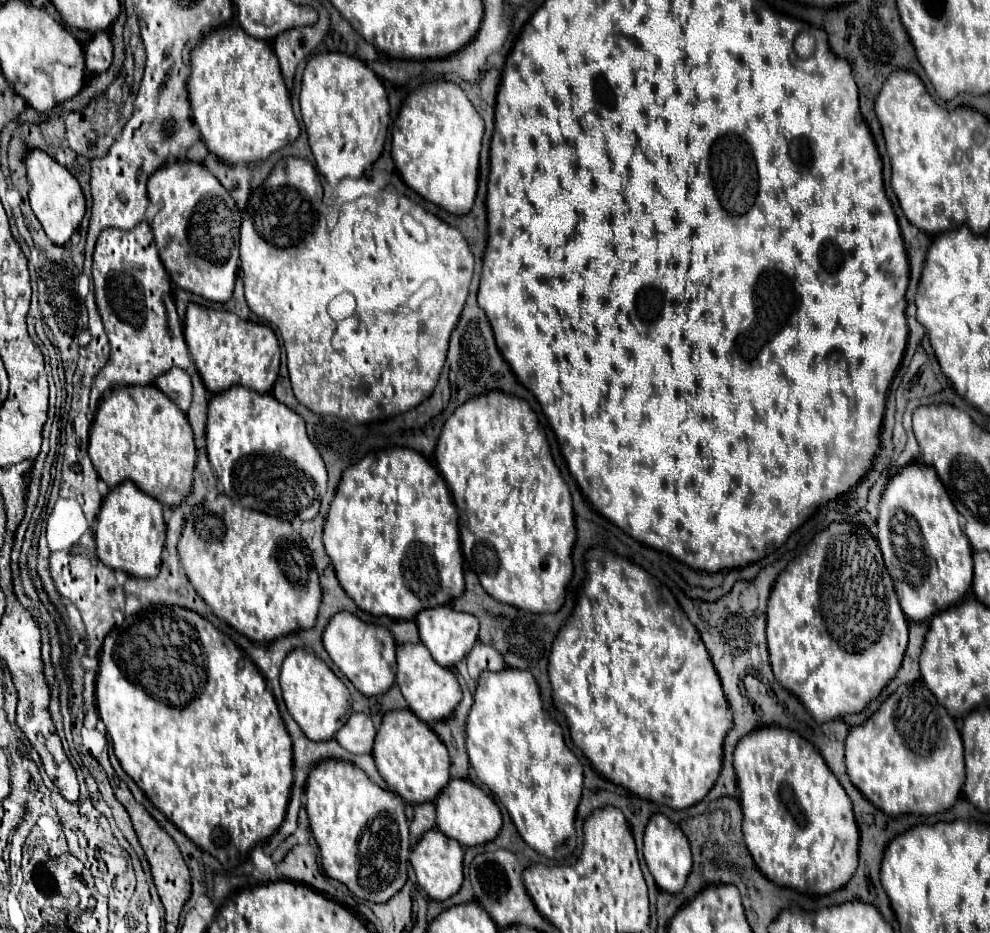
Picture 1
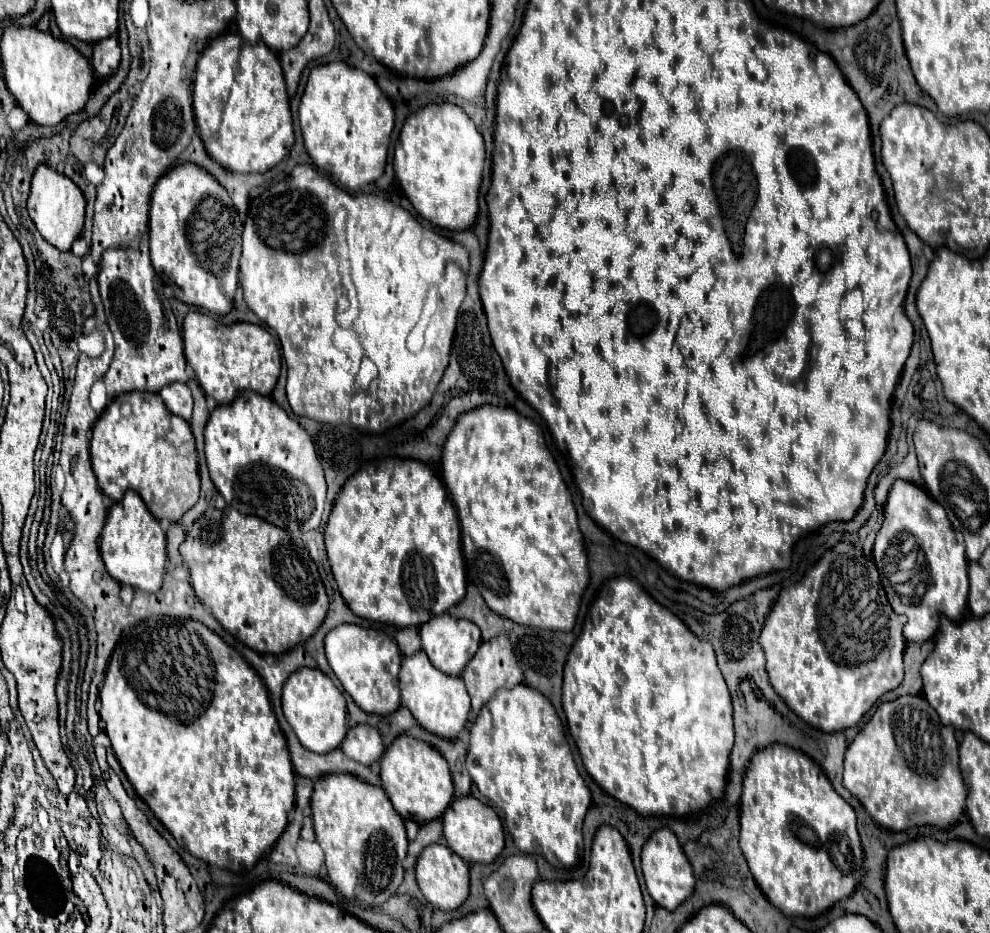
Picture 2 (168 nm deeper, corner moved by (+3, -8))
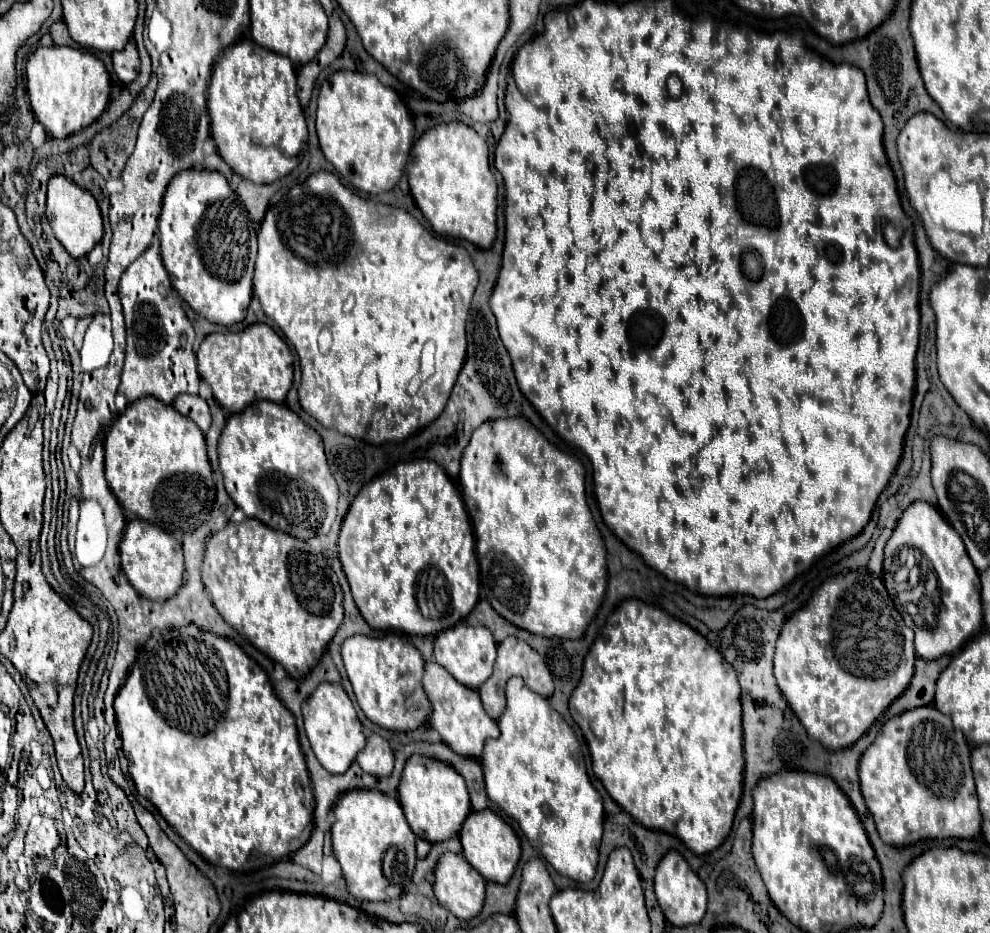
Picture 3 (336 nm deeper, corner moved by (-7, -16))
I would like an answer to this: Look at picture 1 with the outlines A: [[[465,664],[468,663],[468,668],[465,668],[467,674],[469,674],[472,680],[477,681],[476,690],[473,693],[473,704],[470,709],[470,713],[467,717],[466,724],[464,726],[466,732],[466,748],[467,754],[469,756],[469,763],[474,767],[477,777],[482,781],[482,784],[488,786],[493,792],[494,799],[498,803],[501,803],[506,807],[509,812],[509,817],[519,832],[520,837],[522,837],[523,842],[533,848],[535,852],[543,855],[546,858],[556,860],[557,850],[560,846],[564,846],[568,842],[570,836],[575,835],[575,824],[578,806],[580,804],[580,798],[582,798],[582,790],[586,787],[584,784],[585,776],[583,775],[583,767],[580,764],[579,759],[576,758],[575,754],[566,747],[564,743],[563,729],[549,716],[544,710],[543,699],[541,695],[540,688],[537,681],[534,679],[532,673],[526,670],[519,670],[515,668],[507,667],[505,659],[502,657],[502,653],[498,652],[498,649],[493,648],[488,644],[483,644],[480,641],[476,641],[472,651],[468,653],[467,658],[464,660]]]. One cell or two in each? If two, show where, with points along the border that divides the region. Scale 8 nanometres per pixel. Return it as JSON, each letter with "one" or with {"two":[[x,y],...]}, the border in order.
{"A":{"two":[[507,667],[499,671],[485,670],[477,680]]}}

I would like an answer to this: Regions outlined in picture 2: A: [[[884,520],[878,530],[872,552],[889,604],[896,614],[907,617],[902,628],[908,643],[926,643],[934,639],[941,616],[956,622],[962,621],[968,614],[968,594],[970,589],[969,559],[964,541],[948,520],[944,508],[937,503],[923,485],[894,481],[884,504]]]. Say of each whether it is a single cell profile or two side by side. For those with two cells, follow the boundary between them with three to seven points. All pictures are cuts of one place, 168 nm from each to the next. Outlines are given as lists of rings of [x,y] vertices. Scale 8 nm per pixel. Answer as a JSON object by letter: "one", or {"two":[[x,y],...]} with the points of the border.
{"A":"one"}

